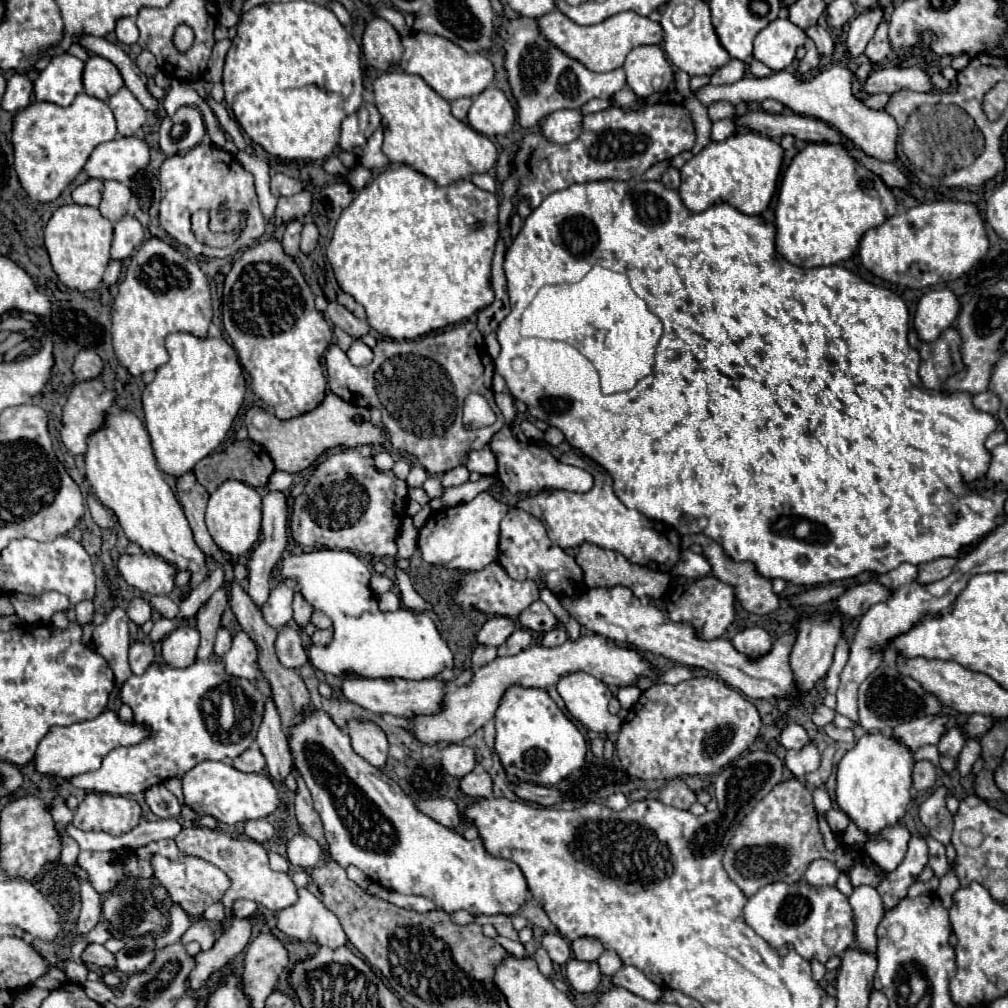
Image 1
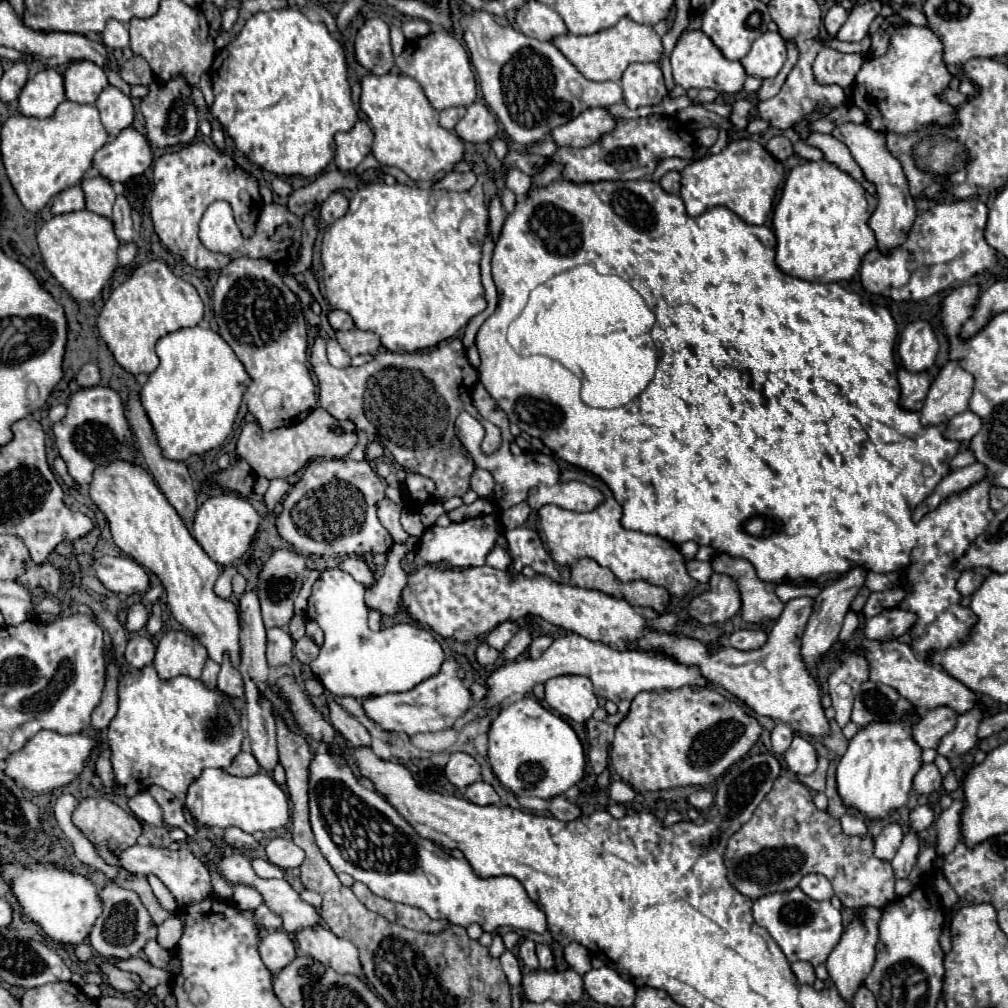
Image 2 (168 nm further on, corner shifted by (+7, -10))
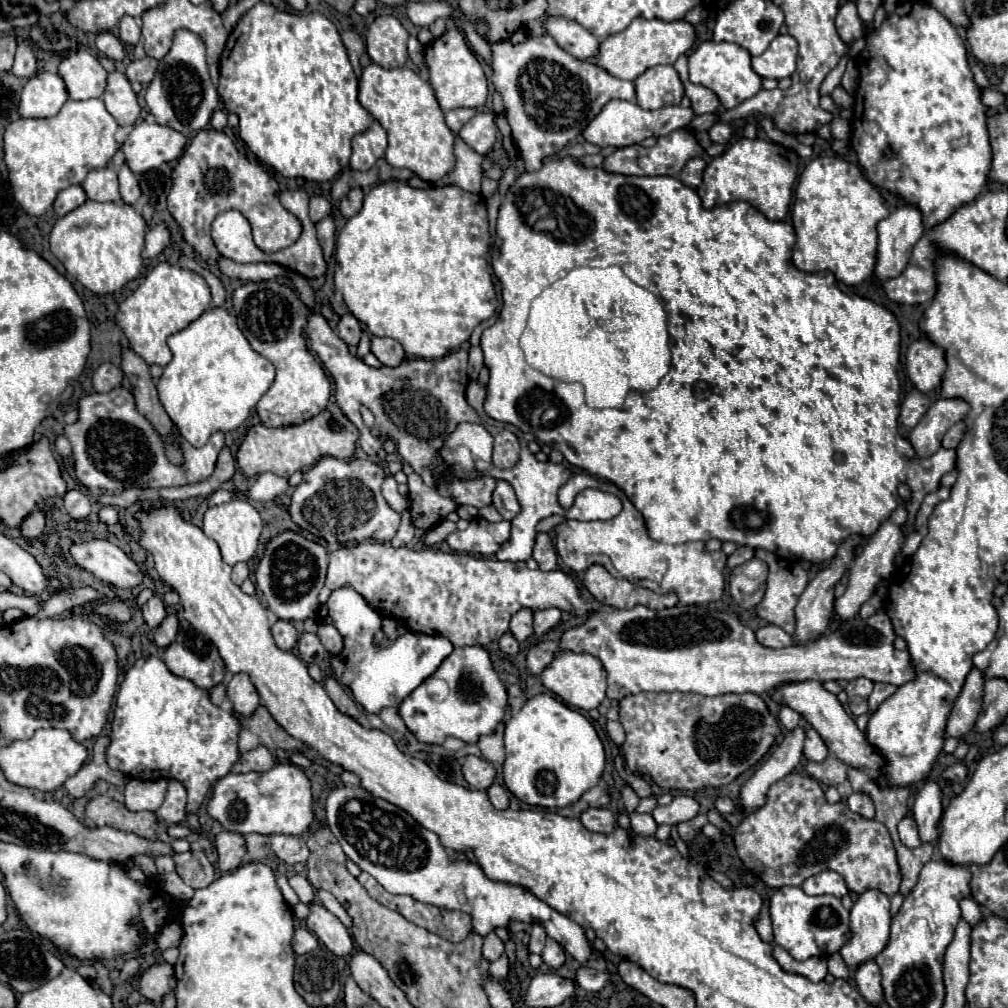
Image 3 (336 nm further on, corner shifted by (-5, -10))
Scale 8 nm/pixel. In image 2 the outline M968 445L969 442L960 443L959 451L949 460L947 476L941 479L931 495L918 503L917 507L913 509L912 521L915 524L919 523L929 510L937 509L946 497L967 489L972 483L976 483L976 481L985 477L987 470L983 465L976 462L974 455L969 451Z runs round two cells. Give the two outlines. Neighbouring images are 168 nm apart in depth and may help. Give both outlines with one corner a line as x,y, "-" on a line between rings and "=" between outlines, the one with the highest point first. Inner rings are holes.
969,442
960,443
959,451
949,460
949,470
948,472
961,469
963,467
968,467
976,462
974,455
969,451
=
974,462
968,467
963,467
952,472
948,472
947,476
943,477
941,481
933,489
931,495
927,496
924,501
917,504
917,507
913,509
912,521
915,524
921,521
921,518
926,515
929,510
935,510
941,502
953,495
953,493
959,493
963,489
970,487
972,483
976,483
985,477
987,470
980,463

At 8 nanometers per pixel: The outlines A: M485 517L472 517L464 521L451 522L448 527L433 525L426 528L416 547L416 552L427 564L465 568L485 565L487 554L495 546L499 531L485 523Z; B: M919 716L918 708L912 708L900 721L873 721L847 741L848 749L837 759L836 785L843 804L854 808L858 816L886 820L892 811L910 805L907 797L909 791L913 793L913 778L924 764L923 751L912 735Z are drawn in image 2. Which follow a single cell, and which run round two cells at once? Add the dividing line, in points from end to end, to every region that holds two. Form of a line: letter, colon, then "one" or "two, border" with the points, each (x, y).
A: one
B: one

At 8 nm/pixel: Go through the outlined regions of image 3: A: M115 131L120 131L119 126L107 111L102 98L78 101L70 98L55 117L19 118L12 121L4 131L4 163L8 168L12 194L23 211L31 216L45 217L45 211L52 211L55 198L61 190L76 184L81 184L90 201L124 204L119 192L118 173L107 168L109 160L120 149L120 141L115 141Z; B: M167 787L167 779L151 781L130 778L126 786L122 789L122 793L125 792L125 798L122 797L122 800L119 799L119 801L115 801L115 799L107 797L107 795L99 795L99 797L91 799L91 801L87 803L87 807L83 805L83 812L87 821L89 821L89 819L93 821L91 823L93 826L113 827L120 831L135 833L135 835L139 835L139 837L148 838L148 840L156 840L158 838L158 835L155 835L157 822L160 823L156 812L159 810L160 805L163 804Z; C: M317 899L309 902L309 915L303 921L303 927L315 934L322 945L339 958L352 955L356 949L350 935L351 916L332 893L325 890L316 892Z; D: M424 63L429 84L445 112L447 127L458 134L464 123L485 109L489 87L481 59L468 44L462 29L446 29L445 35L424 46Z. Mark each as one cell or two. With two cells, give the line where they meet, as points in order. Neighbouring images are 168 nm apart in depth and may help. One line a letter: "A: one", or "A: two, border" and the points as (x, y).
A: two, border (106, 167), (91, 170), (81, 183)
B: two, border (122, 799), (123, 804), (130, 810), (151, 810), (155, 812)
C: two, border (315, 900), (332, 912), (348, 929)
D: two, border (480, 110), (474, 107), (457, 107), (445, 112)

